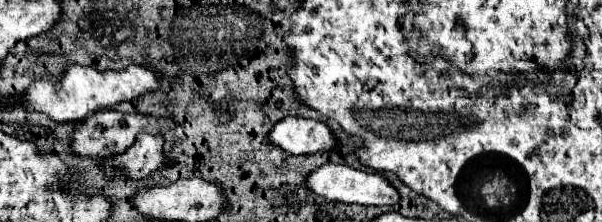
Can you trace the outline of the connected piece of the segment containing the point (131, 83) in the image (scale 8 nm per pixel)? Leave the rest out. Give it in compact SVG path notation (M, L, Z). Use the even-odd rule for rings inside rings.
M72 64L66 68L62 80L58 82L50 82L50 80L36 80L28 92L22 98L22 104L28 104L28 110L36 110L42 112L50 118L54 118L56 122L76 122L86 118L92 110L102 108L102 106L114 106L120 102L128 102L134 100L138 96L142 96L144 92L156 92L160 90L160 78L156 76L156 72L152 72L152 68L144 68L144 66L136 66L130 64L124 70L104 70L98 72L92 66L80 66L80 64Z

